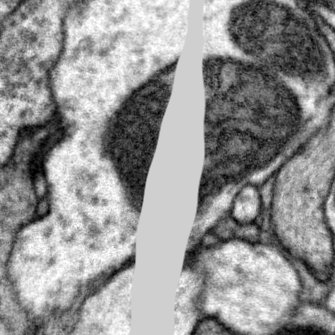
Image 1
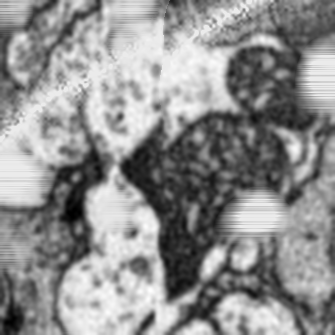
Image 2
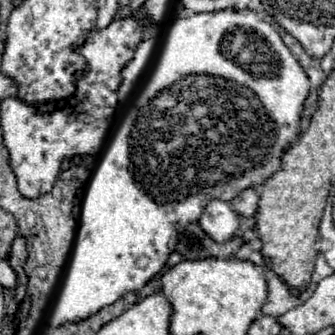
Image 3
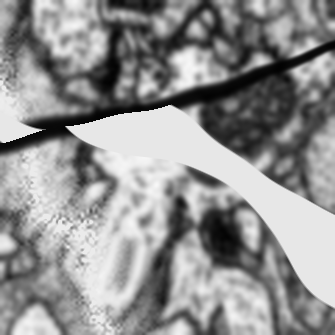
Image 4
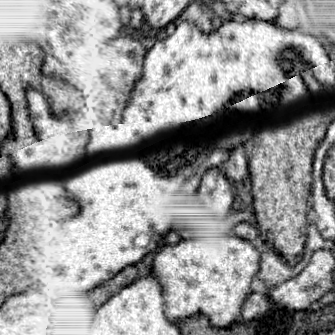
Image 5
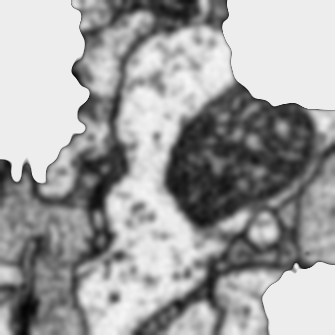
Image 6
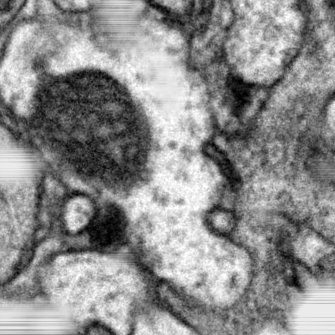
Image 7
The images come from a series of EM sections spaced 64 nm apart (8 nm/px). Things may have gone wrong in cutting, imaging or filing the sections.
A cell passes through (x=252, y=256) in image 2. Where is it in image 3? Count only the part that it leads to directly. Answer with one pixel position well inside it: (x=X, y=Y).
(x=220, y=221)

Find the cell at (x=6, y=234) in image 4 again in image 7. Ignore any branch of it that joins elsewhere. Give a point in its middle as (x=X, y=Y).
(x=310, y=247)

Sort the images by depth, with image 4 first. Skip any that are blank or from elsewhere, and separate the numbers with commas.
4, 7, 5, 3, 6, 1, 2

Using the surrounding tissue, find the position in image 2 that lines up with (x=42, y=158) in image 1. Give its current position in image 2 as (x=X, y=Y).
(x=81, y=196)

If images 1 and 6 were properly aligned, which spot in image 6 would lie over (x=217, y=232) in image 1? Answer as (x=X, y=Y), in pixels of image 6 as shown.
(x=232, y=258)

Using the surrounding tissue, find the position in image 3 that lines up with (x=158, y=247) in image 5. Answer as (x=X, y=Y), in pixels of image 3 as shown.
(x=159, y=268)

